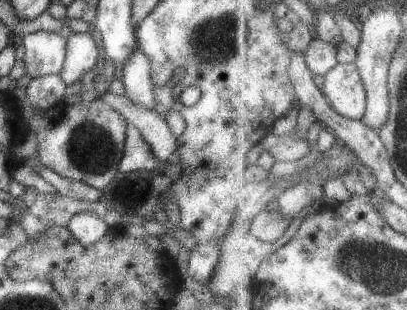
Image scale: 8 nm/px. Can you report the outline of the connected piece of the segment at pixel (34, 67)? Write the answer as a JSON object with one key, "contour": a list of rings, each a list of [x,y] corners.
{"contour":[[[35,31],[20,39],[24,45],[24,67],[30,79],[60,74],[66,55],[67,39],[51,31]]]}

